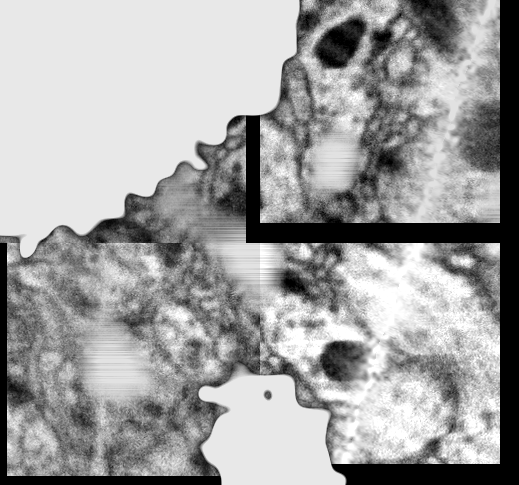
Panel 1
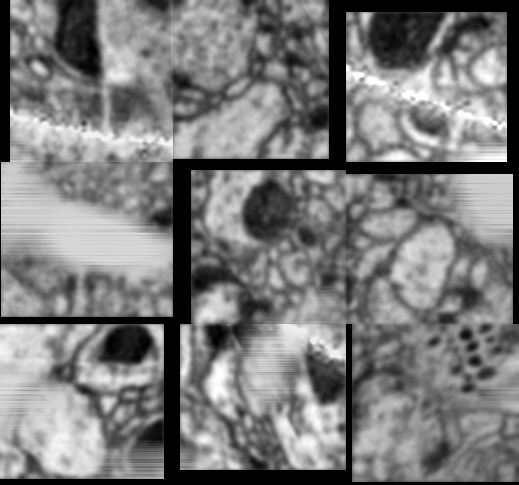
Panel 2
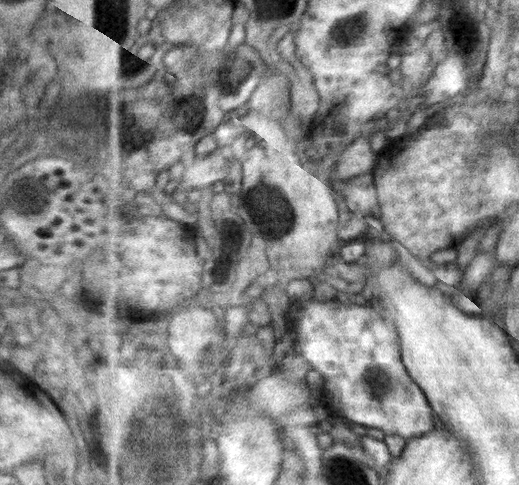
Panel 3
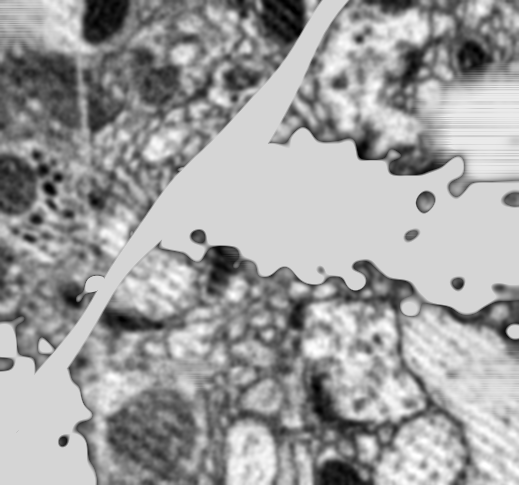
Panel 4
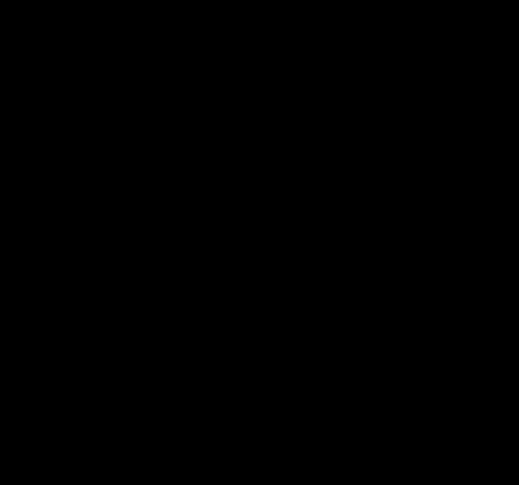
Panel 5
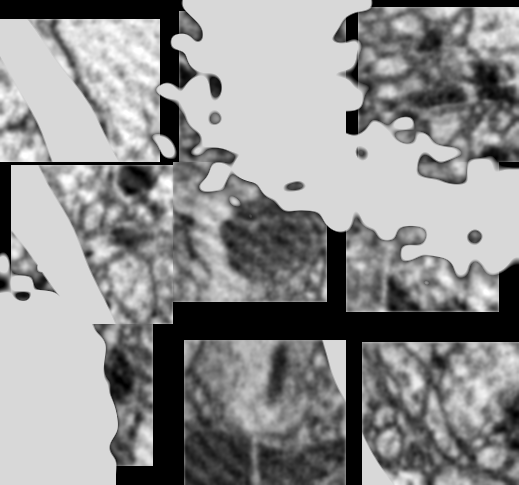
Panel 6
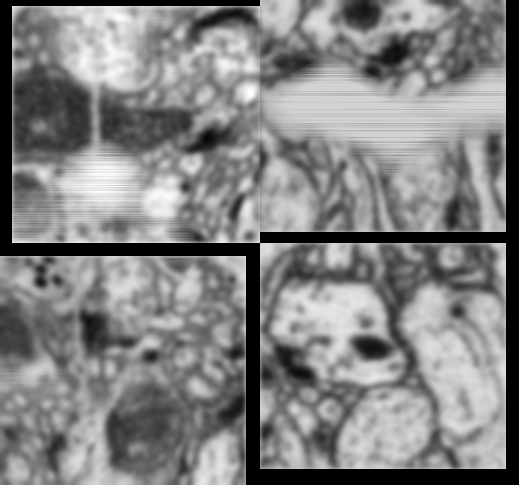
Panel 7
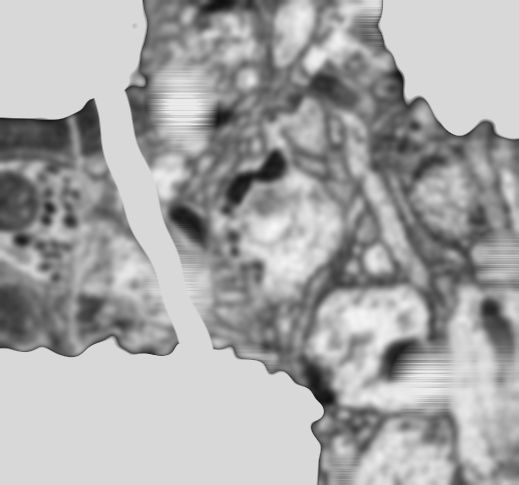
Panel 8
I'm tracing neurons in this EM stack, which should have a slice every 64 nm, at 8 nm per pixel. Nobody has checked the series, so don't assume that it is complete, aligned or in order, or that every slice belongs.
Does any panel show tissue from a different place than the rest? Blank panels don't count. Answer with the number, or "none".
none

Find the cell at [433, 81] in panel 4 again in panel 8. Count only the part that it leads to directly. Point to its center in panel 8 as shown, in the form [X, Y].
[423, 119]

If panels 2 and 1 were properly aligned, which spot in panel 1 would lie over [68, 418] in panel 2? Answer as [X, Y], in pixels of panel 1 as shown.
[398, 404]

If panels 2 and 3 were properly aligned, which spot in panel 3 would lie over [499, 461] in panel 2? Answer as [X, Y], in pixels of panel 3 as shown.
[23, 311]

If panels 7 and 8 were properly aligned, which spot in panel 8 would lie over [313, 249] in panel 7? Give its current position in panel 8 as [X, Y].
[351, 258]

